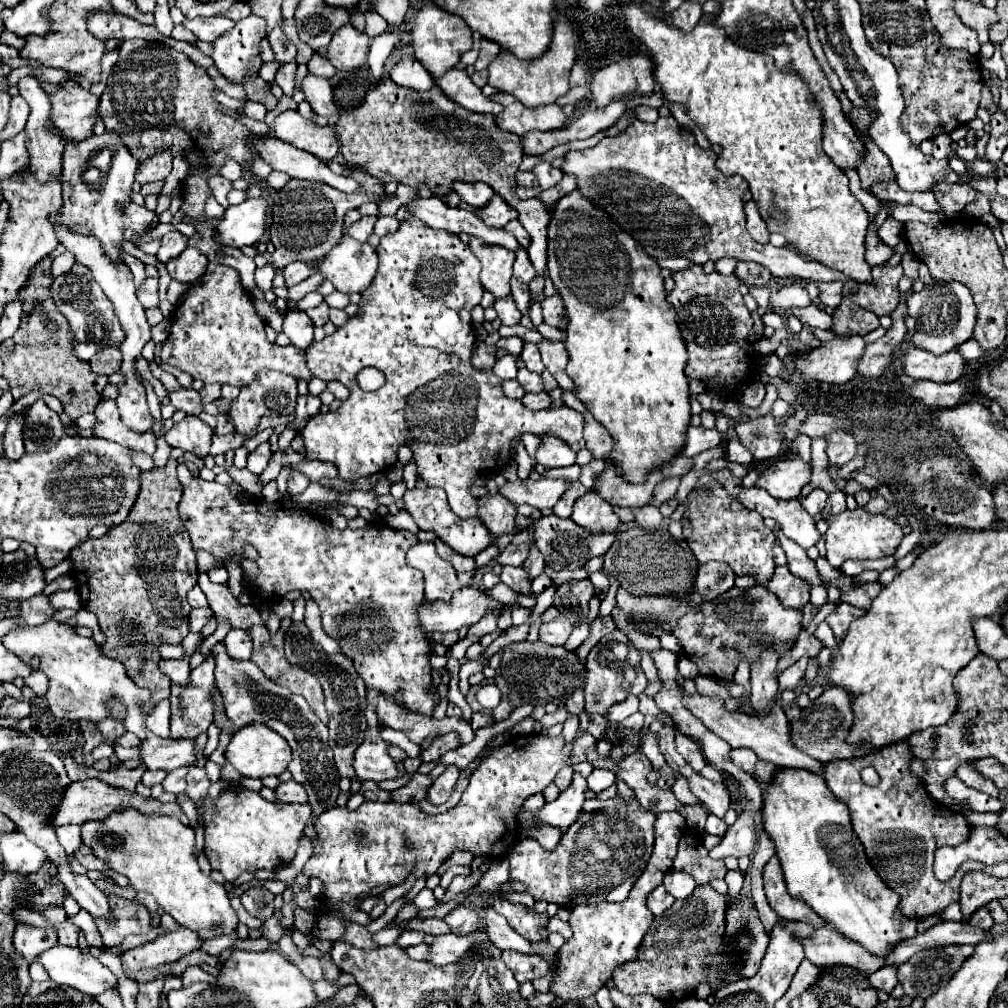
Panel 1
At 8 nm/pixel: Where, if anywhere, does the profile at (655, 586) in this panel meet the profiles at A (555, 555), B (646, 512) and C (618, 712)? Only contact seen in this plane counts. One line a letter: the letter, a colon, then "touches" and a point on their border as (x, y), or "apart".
A: touches (611, 543)
B: touches (647, 529)
C: apart

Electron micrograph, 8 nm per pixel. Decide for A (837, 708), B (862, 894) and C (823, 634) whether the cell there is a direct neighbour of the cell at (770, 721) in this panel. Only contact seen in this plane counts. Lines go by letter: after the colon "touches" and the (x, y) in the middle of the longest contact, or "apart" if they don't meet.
A: touches (799, 747)
B: touches (800, 768)
C: apart

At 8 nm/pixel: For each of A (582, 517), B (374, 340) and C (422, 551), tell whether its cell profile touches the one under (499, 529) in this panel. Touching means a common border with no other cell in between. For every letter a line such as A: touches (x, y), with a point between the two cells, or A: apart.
A: apart
B: touches (476, 507)
C: apart

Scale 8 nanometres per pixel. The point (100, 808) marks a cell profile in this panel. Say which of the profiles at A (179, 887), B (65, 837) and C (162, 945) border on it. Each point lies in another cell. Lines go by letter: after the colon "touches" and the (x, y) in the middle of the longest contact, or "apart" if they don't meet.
A: touches (149, 813)
B: touches (68, 824)
C: apart

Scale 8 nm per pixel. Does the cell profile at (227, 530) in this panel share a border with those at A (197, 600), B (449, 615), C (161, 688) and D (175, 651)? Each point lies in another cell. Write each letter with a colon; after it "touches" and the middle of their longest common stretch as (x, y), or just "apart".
A: apart
B: touches (419, 620)
C: touches (178, 506)
D: apart

